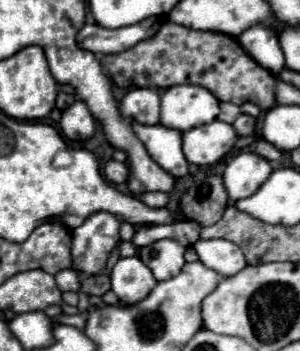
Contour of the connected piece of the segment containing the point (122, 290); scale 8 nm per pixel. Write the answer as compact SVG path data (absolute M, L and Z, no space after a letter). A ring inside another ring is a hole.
M130 256L130 258L120 258L114 264L110 272L110 282L112 290L122 302L136 304L138 300L150 294L150 290L156 284L156 278L138 256Z

